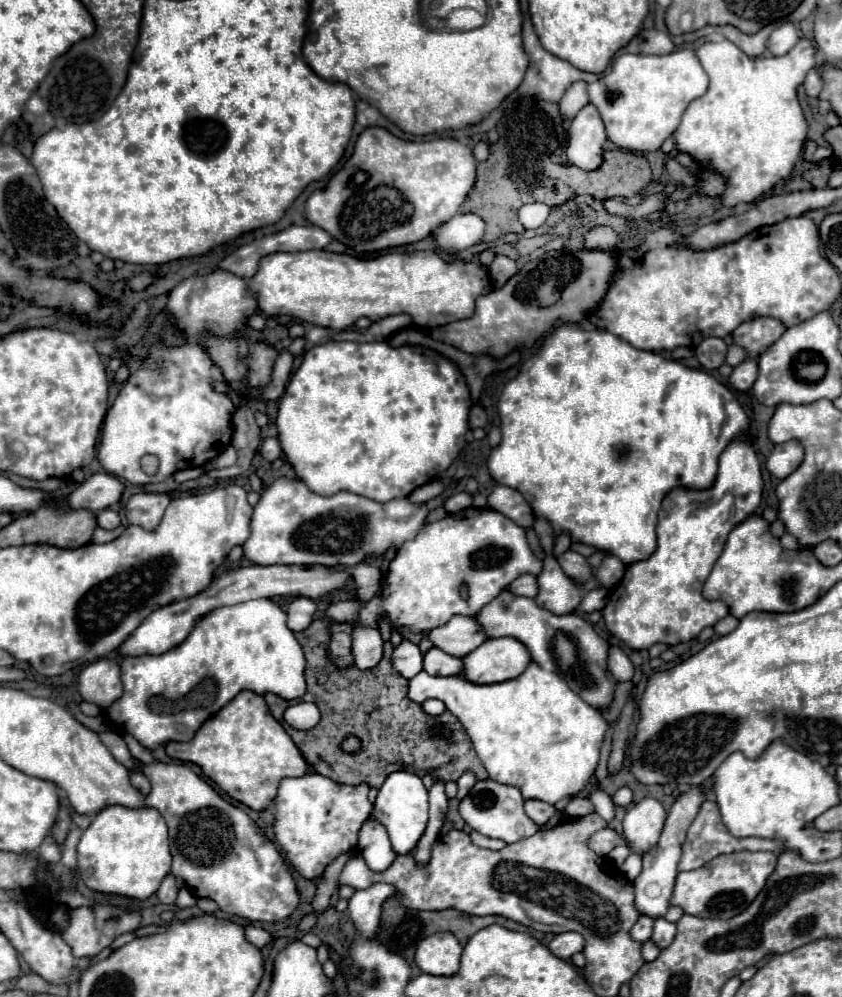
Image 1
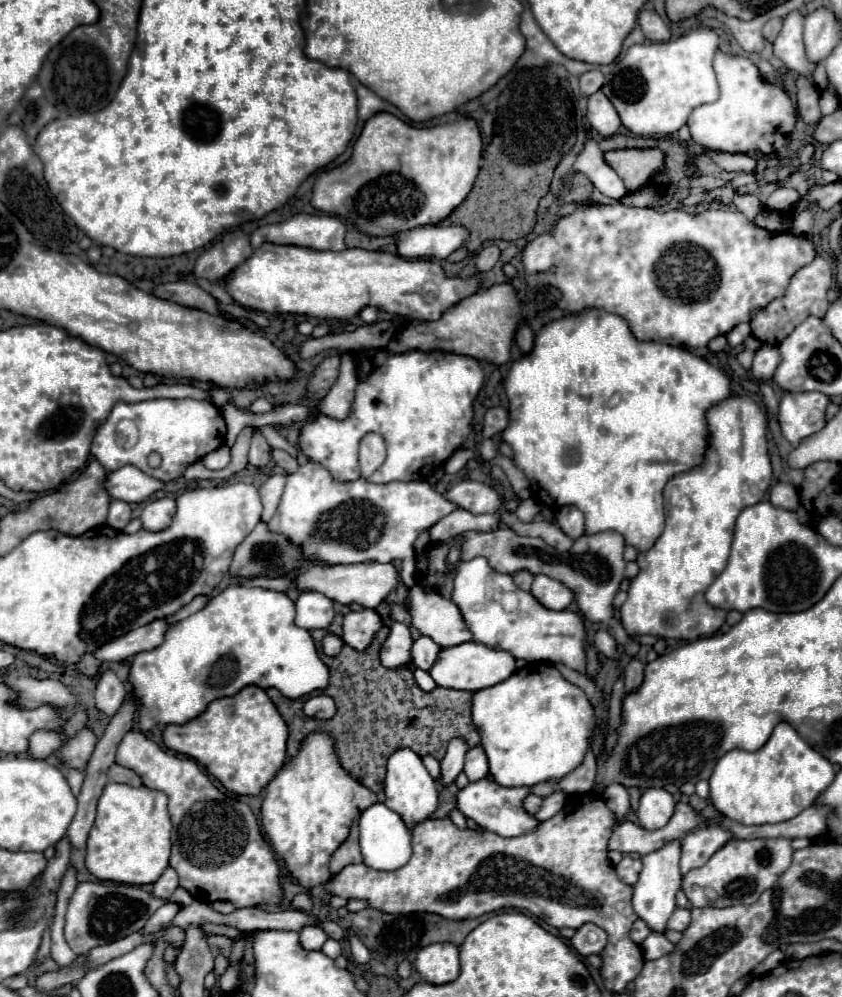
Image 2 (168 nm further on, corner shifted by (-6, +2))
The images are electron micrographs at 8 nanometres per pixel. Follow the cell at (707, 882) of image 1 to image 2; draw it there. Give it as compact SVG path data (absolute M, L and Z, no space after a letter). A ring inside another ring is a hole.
M731 839L703 867L691 869L683 877L683 891L693 907L751 905L779 879L779 875L783 875L783 871L787 871L791 857L791 839Z

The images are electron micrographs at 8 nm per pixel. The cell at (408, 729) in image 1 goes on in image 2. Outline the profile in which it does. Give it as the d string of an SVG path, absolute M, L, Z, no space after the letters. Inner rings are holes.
M335 615L333 623L327 629L317 629L311 633L315 645L319 647L319 655L323 663L331 671L329 685L321 693L331 695L335 699L337 703L335 721L305 717L303 703L283 697L277 689L267 689L267 695L271 697L271 701L275 703L277 711L281 713L283 721L289 727L289 739L287 739L289 757L297 755L299 743L305 737L305 733L329 731L335 737L335 747L341 765L351 773L355 781L379 793L383 789L385 765L393 751L401 747L409 747L421 757L433 755L435 759L441 761L447 751L447 743L453 737L463 737L469 743L469 747L475 747L479 743L479 733L471 723L471 695L473 695L471 691L435 687L431 693L425 693L417 687L411 669L407 667L387 669L381 665L379 649L389 635L389 627L381 627L375 633L375 639L371 641L371 647L367 647L367 651L355 651L353 647L343 645L341 653L335 657L327 657L325 653L321 653L323 651L321 643L325 635L339 635L339 637L343 635L341 621L343 615Z

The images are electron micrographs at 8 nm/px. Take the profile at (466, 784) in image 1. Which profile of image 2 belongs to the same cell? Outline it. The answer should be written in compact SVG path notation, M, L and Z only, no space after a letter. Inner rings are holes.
M473 747L467 751L465 757L465 775L469 777L469 781L479 781L489 773L489 763L487 763L487 755L483 751L483 747Z

